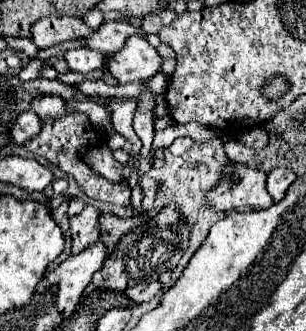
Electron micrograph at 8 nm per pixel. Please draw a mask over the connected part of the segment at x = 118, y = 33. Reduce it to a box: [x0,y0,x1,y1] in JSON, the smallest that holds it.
[85,22,145,54]

